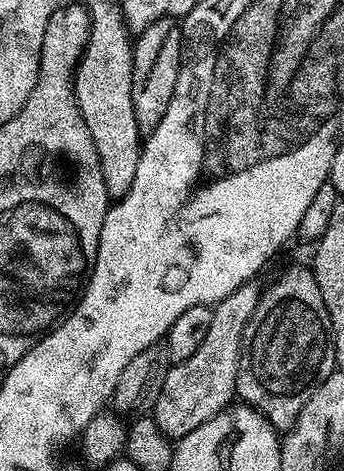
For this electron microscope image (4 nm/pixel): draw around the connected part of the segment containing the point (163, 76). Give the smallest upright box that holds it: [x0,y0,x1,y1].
[131,19,181,137]

